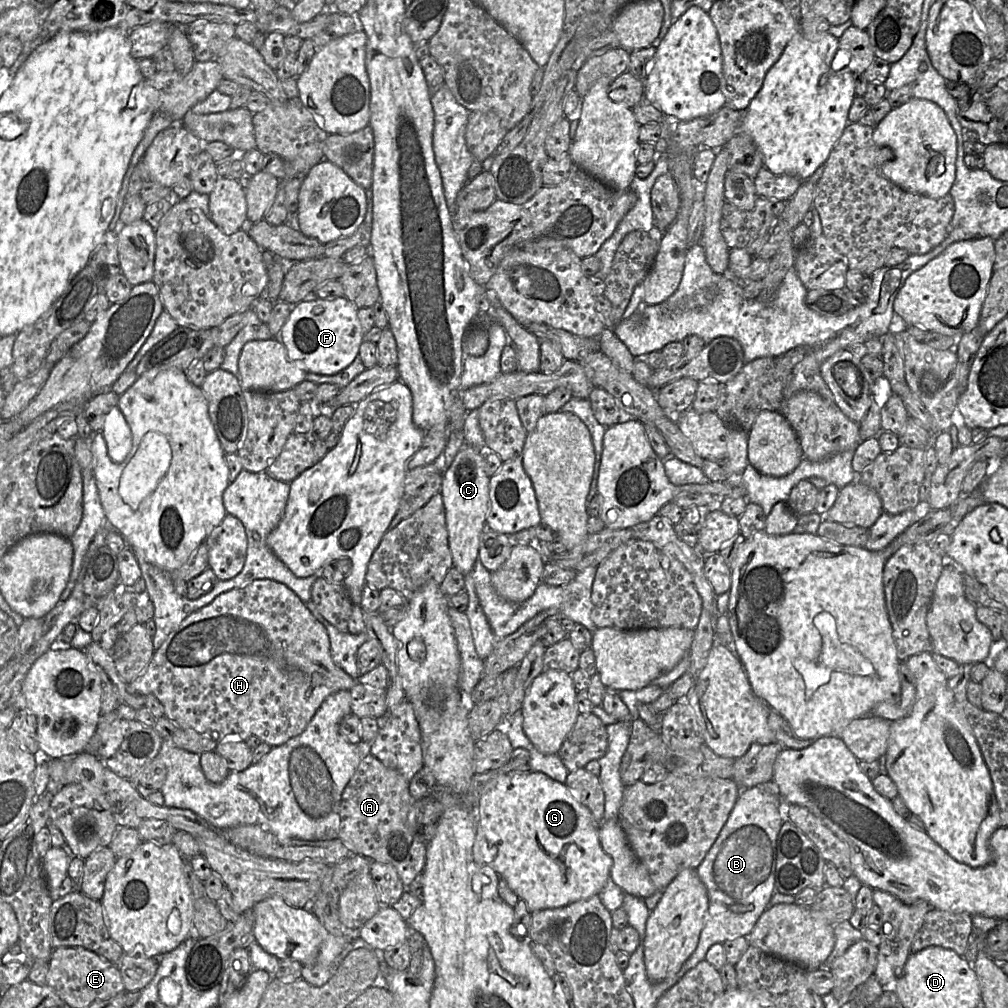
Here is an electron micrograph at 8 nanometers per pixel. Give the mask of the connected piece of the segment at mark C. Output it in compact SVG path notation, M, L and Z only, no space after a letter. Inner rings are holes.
M466 443L442 475L440 494L444 504L449 548L453 566L463 576L472 570L479 557L480 539L490 507L489 480L490 477L485 472L483 452Z

